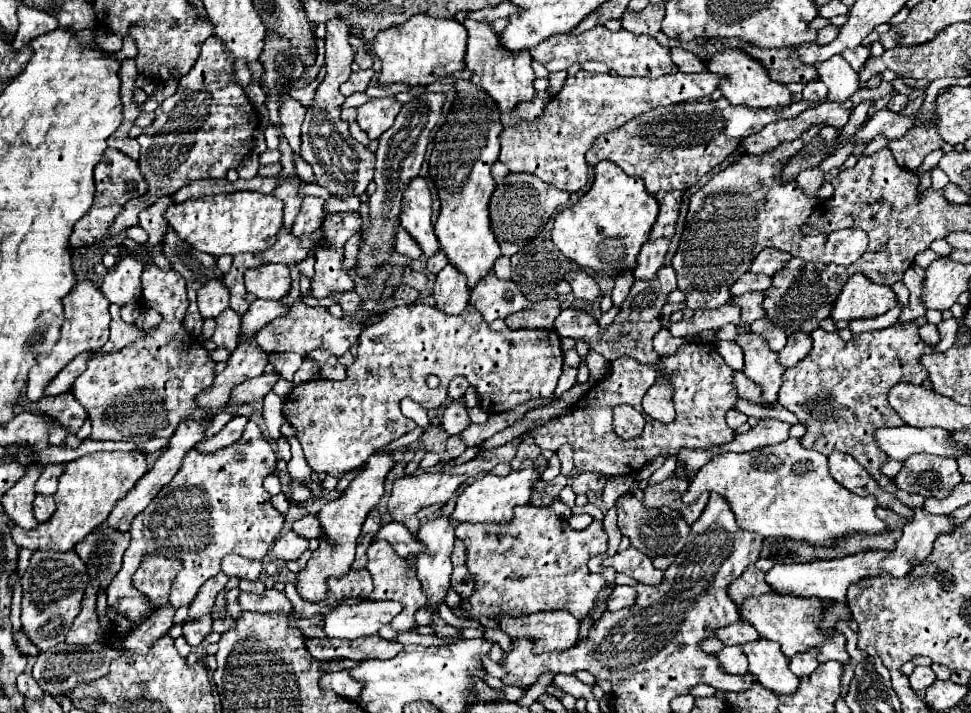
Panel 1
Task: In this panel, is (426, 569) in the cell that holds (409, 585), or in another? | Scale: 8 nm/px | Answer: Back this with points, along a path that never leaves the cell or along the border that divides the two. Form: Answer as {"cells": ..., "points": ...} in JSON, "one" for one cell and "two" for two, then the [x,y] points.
{"cells":"two","points":[[414,629],[414,617],[417,610],[426,606],[428,602],[427,595],[423,592],[421,583],[417,578],[416,565]]}

